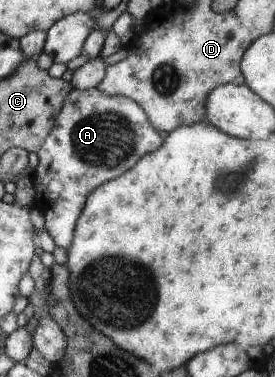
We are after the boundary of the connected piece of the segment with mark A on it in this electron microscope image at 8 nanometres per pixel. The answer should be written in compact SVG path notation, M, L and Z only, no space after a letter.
M89 88L74 91L66 97L62 111L58 113L53 131L36 152L38 164L31 176L36 191L33 207L39 209L45 218L45 227L53 238L56 247L69 249L74 241L79 216L86 207L86 199L99 185L123 175L131 169L145 153L151 153L162 147L163 139L157 133L153 123L149 123L147 112L130 97L106 94L100 89Z

